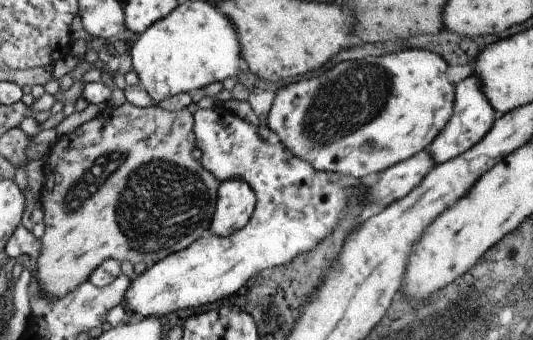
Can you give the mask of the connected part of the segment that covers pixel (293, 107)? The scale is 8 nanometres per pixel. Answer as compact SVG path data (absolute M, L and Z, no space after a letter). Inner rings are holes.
M423 49L337 63L333 71L329 69L319 77L280 87L275 92L265 123L277 133L279 141L291 155L305 160L315 171L355 177L379 173L427 150L449 121L454 110L456 86L449 83L445 71L447 63L443 57Z

